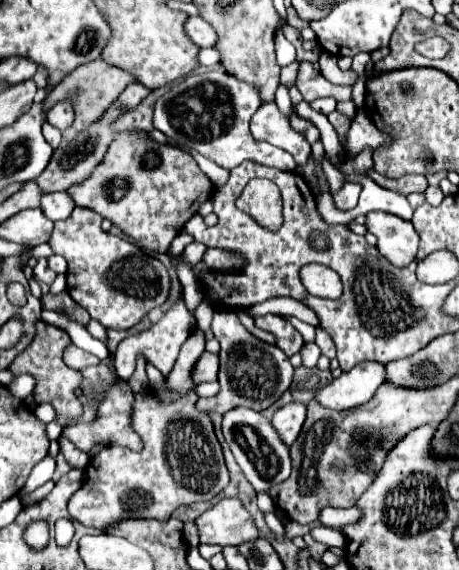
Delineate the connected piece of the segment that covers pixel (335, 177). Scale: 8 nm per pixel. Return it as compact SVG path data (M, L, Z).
M322 157L322 169L324 169L326 181L328 181L328 187L330 187L328 193L338 191L338 189L344 185L344 177L342 177L342 173L340 173L340 171L338 171L326 157Z

